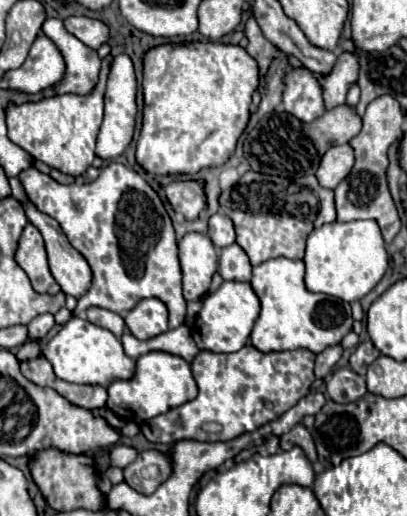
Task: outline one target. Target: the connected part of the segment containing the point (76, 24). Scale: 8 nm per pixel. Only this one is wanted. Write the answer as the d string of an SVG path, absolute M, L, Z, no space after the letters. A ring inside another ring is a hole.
M68 17L64 21L64 27L68 33L78 37L82 43L86 43L92 49L98 49L102 43L108 41L108 27L96 19Z

